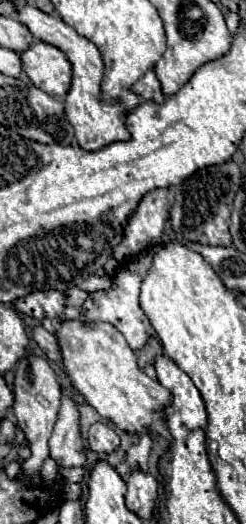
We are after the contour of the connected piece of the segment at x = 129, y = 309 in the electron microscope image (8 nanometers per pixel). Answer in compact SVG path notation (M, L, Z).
M163 244L151 248L145 255L142 254L137 260L131 260L129 262L121 264L118 273L115 274L115 288L107 290L107 292L95 292L93 298L85 300L83 308L85 308L85 314L83 318L87 322L97 322L97 320L103 320L103 322L109 322L113 324L127 340L127 344L135 350L135 348L143 348L147 336L149 336L149 320L147 316L143 314L141 306L139 306L139 286L141 286L141 280L146 276L153 260L155 252L161 248Z

